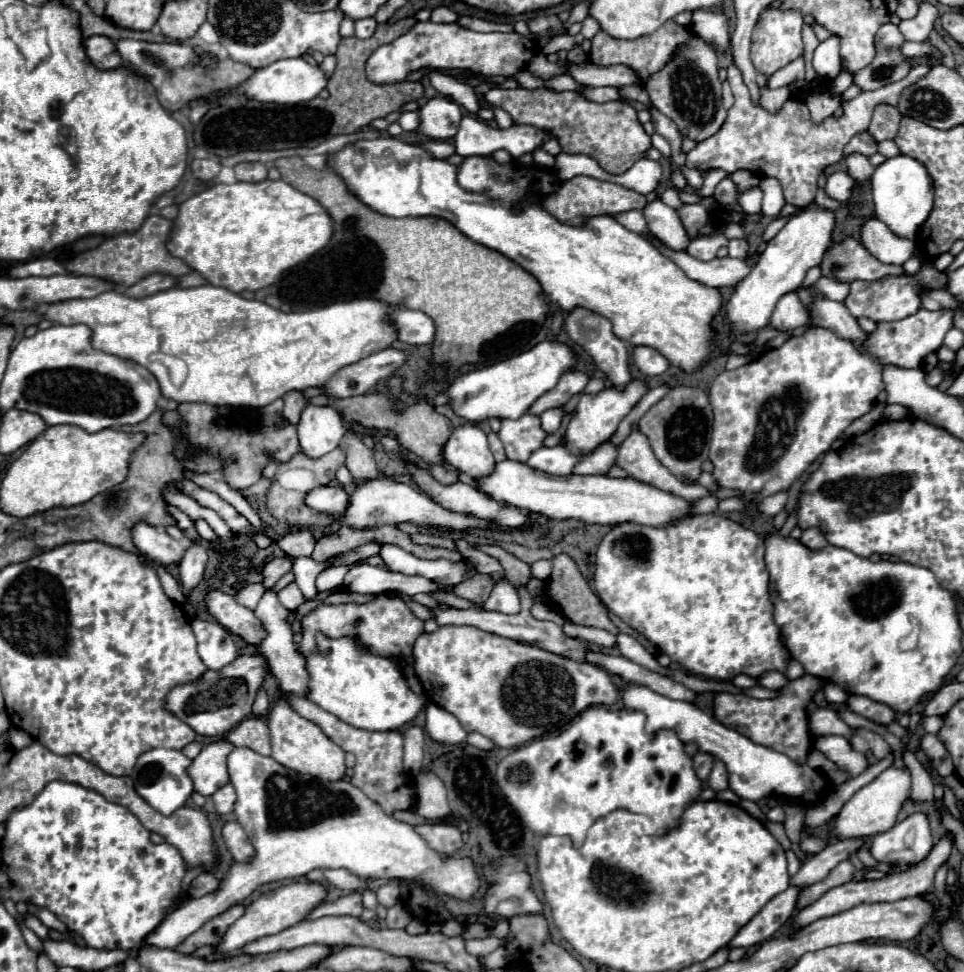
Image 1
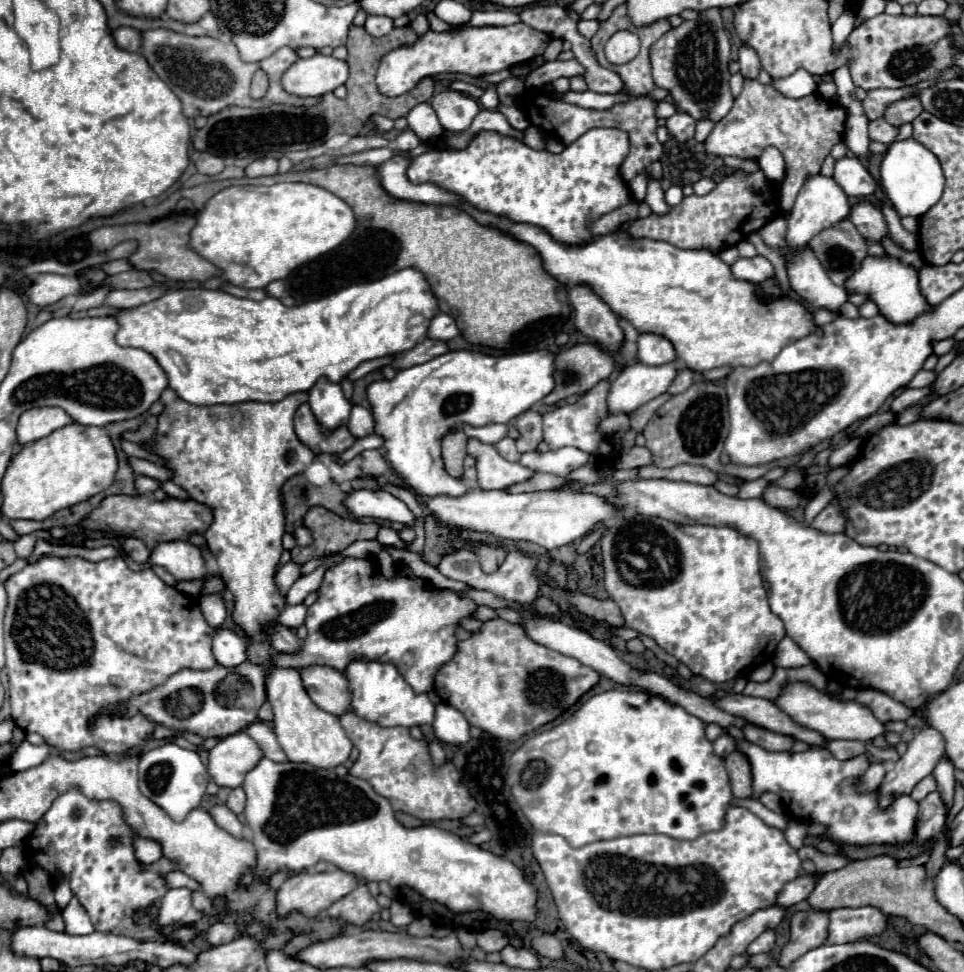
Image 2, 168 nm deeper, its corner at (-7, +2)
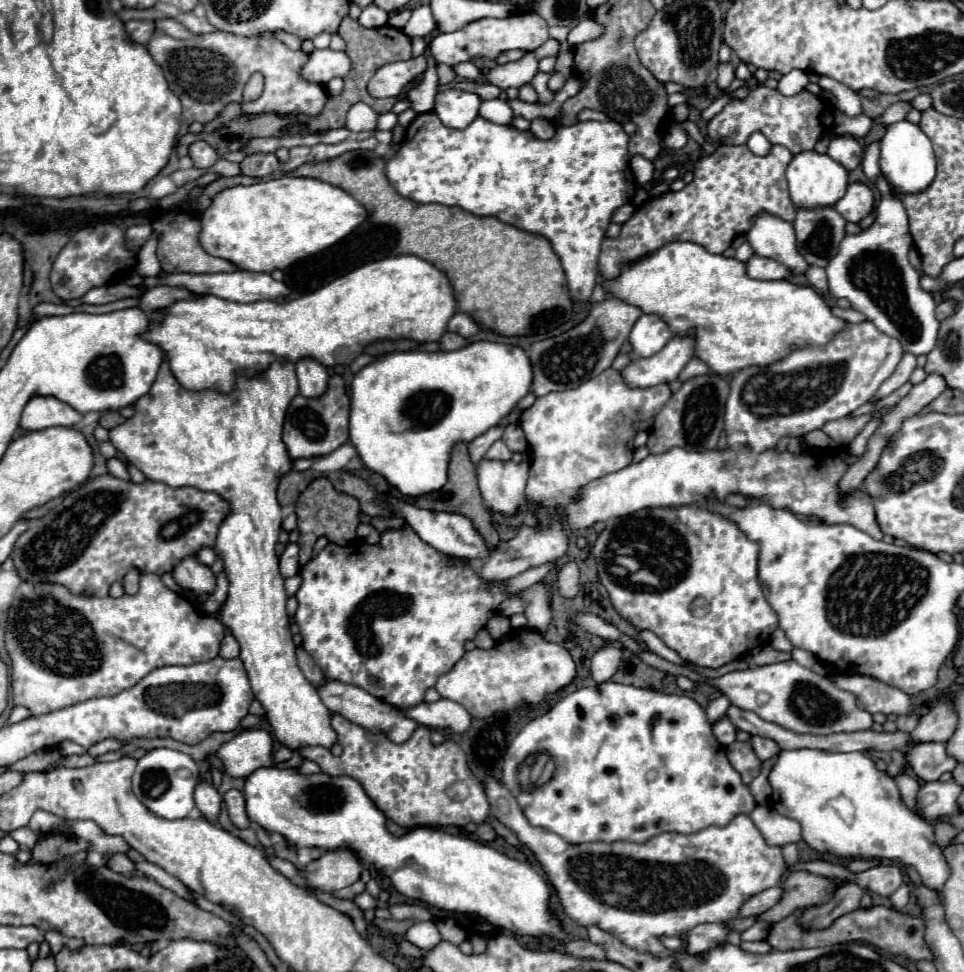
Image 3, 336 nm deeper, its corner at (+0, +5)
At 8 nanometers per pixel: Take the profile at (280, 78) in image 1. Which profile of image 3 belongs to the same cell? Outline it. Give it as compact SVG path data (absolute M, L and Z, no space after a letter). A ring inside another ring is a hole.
M315 49L309 55L309 61L303 67L303 77L307 81L315 83L327 83L333 77L345 77L351 69L351 59L347 61L345 51L333 51L333 49Z

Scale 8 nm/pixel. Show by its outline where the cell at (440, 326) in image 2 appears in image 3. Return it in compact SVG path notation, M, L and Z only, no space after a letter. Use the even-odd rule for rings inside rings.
M457 313L449 321L449 331L455 331L455 333L459 333L463 337L473 337L473 335L479 333L479 329L481 329L479 323L471 315L467 315L467 313Z

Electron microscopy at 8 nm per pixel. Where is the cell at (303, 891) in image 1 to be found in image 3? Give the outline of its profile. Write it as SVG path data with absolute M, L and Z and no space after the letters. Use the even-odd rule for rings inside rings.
M353 849L325 851L323 857L311 861L303 875L305 879L321 891L343 889L359 879L363 863Z

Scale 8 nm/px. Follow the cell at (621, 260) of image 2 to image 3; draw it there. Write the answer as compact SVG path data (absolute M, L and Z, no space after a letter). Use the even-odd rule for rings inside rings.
M669 243L657 253L643 257L631 265L625 265L621 277L613 281L603 281L603 287L631 303L643 313L659 313L675 335L683 335L687 329L697 327L695 355L703 359L715 373L733 375L739 369L759 365L767 367L791 353L791 347L823 347L837 333L845 329L845 321L831 313L831 307L817 289L809 285L795 285L791 281L759 281L747 277L745 263L735 257L713 255L703 245L697 243Z

